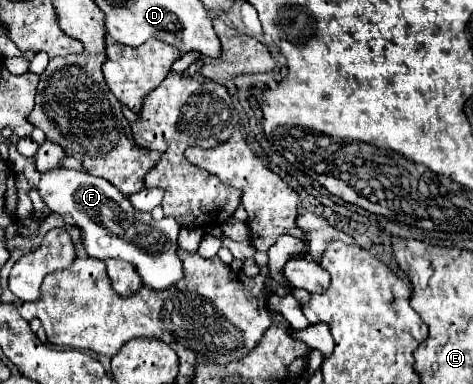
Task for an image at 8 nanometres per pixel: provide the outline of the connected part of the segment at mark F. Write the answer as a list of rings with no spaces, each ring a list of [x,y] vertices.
[[[49,169],[41,177],[39,193],[53,213],[63,215],[65,223],[81,229],[81,237],[89,257],[93,259],[123,259],[137,267],[143,285],[167,289],[183,277],[183,265],[177,257],[179,223],[173,217],[155,221],[149,213],[137,211],[125,195],[121,195],[107,179],[75,169]]]

